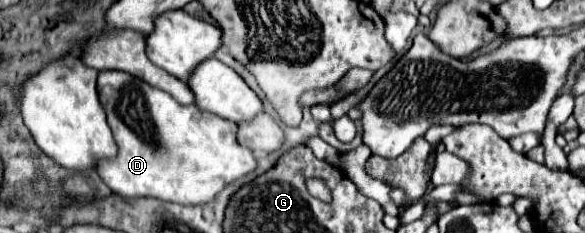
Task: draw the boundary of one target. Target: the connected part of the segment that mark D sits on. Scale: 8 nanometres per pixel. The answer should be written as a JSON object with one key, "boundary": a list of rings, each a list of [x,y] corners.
{"boundary":[[[100,71],[98,97],[106,111],[118,153],[108,161],[100,161],[100,165],[96,165],[96,173],[112,191],[124,197],[158,197],[162,201],[174,201],[180,205],[202,205],[210,201],[226,183],[246,175],[256,167],[252,151],[238,145],[236,125],[232,121],[216,117],[208,111],[200,111],[196,105],[180,105],[168,93],[128,73]]]}

